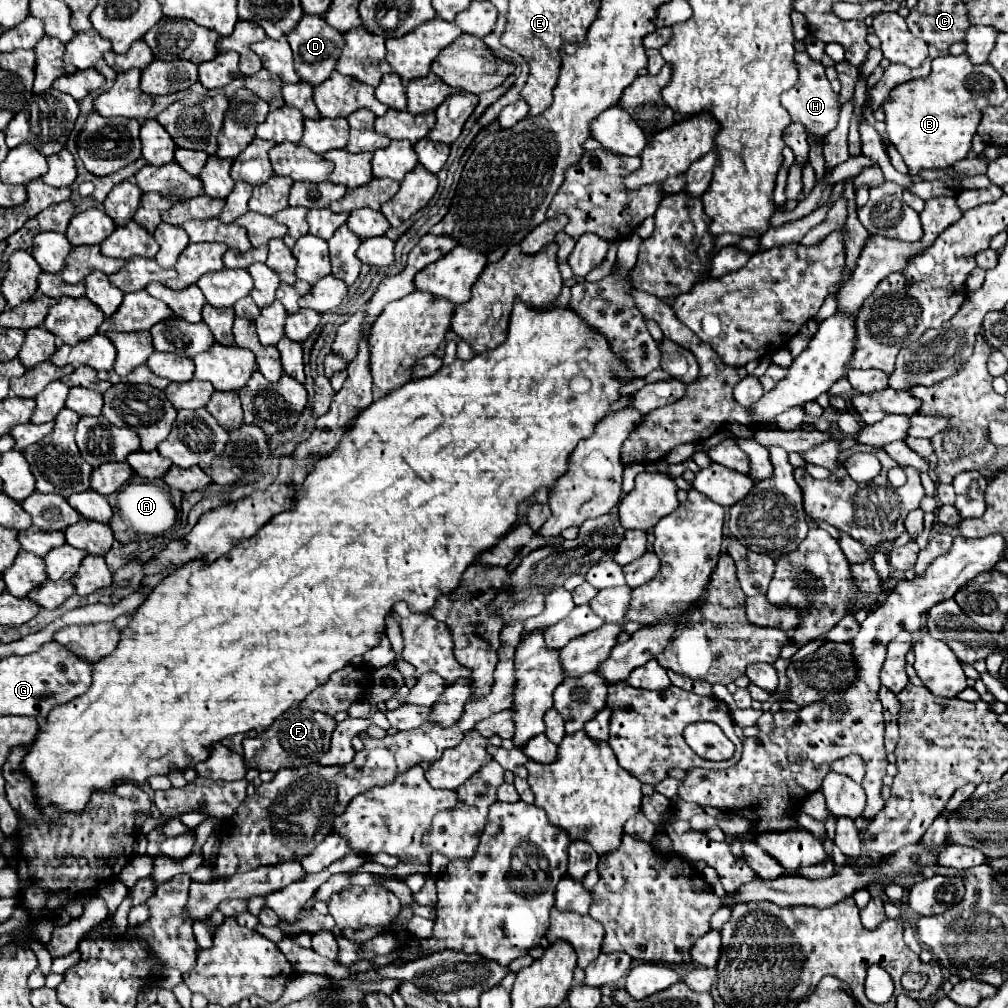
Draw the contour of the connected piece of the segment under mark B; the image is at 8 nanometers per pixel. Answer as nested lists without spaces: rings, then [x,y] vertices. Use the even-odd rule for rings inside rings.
[[[965,54],[939,56],[931,62],[929,76],[899,84],[885,100],[889,142],[895,144],[911,174],[921,168],[949,168],[957,160],[967,158],[981,110],[991,104],[1003,104],[1005,96],[1005,82],[991,64],[973,64]]]

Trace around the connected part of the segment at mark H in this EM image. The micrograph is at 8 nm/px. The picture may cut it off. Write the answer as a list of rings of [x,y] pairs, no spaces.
[[[797,52],[795,62],[799,68],[799,80],[791,90],[781,94],[781,104],[789,112],[791,120],[801,122],[807,128],[807,132],[813,132],[823,138],[827,132],[831,132],[837,126],[839,108],[841,108],[839,94],[831,90],[831,84],[825,76],[825,68],[819,62],[813,62],[807,52]]]

